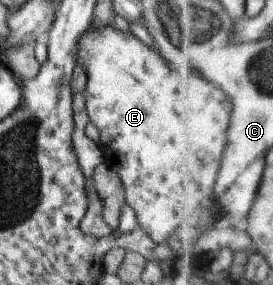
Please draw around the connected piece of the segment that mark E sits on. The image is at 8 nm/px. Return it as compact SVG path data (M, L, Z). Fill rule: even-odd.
M90 23L90 27L86 29L86 33L80 37L78 51L76 51L76 63L84 63L82 67L86 67L87 82L83 91L86 99L86 111L88 112L89 121L94 123L98 131L100 131L100 141L97 143L97 146L103 153L104 162L111 170L118 173L123 183L125 203L128 203L136 212L137 225L140 225L146 231L146 235L158 246L166 243L178 233L193 231L198 224L202 209L205 205L212 202L215 195L214 185L216 185L216 179L218 179L218 171L222 167L224 151L228 147L228 131L230 131L230 119L232 119L234 105L232 105L230 97L220 87L216 87L214 83L206 81L204 77L196 77L196 75L192 75L192 77L190 75L180 77L178 73L174 73L158 53L154 53L152 49L148 49L136 37L124 35L122 30L114 27L112 24L102 27L100 31L92 31L92 24Z

